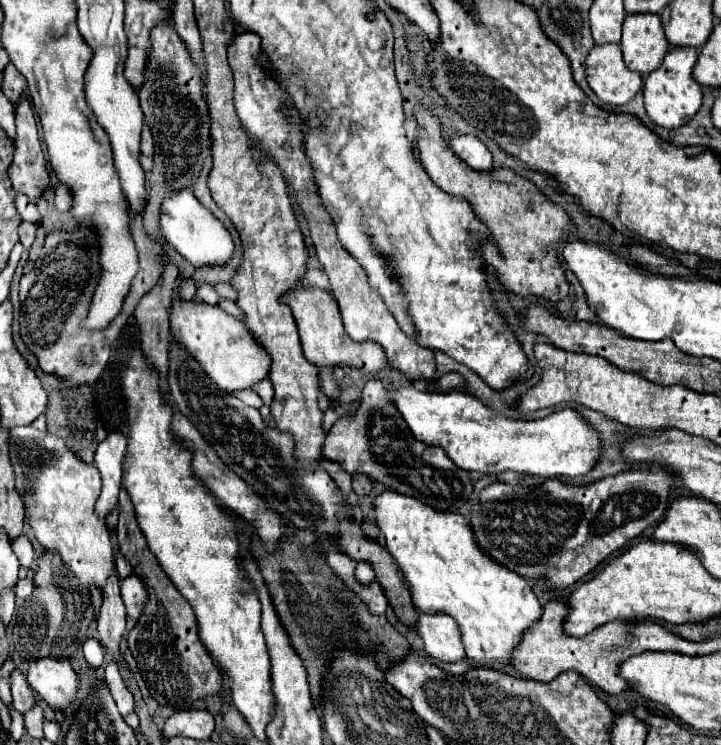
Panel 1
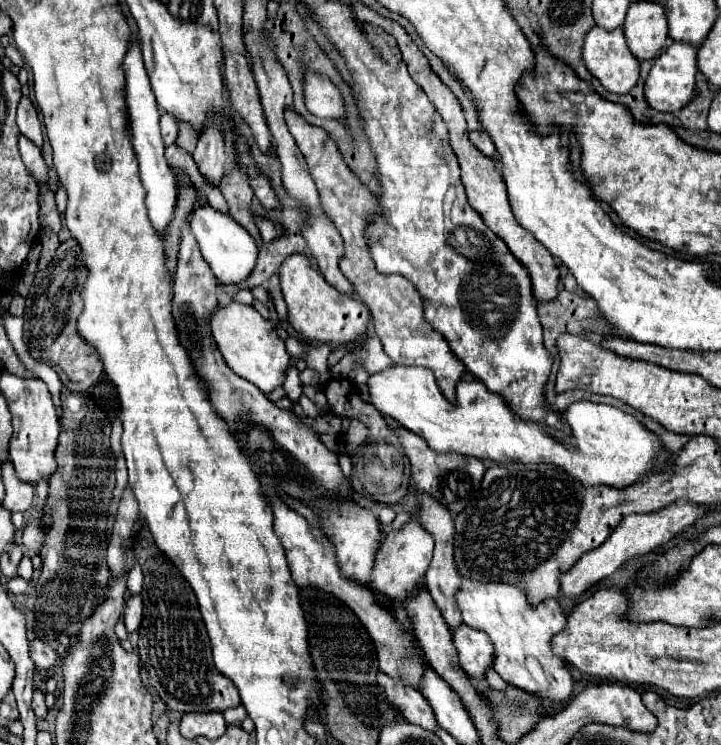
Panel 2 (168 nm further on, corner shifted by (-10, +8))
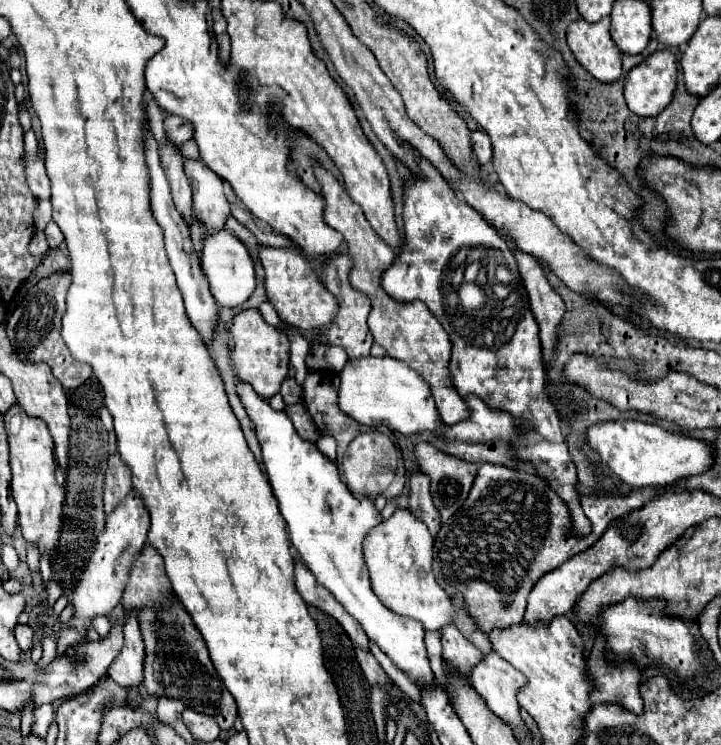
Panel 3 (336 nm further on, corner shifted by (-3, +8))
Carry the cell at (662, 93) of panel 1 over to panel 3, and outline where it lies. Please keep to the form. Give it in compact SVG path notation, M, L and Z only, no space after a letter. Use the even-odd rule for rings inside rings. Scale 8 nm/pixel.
M659 49L651 53L641 65L629 71L625 79L625 101L635 115L653 117L659 115L669 105L671 97L675 97L675 89L677 89L677 59L673 51Z

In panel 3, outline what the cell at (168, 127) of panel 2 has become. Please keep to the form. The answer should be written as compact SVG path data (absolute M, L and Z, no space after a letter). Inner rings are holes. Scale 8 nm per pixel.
M165 115L165 119L163 119L163 127L165 127L165 135L167 135L167 139L169 139L171 143L175 143L175 145L181 145L181 143L189 141L191 135L193 135L191 125L189 125L185 119L175 117L175 115Z

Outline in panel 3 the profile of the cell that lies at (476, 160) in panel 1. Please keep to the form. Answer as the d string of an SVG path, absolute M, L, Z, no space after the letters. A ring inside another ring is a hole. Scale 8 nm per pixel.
M483 129L471 131L471 145L473 145L473 151L475 151L475 155L477 155L481 165L485 165L493 157L491 139L489 139L489 135Z

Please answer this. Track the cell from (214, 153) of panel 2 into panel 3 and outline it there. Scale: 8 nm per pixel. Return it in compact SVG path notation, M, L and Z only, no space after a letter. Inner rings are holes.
M185 159L185 173L193 187L193 217L203 221L205 231L223 229L229 215L223 179L203 165L201 159Z

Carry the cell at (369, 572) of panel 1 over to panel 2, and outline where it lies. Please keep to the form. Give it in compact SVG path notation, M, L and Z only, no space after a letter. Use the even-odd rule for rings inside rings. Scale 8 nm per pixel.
M408 521L402 529L390 531L376 557L372 589L378 593L386 593L394 599L408 601L414 591L418 591L426 585L424 575L432 561L432 551L434 551L434 539L426 529L422 529L422 525L418 521Z

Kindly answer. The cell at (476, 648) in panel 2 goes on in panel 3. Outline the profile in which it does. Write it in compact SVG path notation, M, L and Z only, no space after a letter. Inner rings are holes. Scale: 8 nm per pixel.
M487 653L485 659L471 669L469 681L499 719L519 729L525 729L519 717L519 703L515 699L515 693L527 681L519 671L515 671L507 661L503 661L499 653Z

